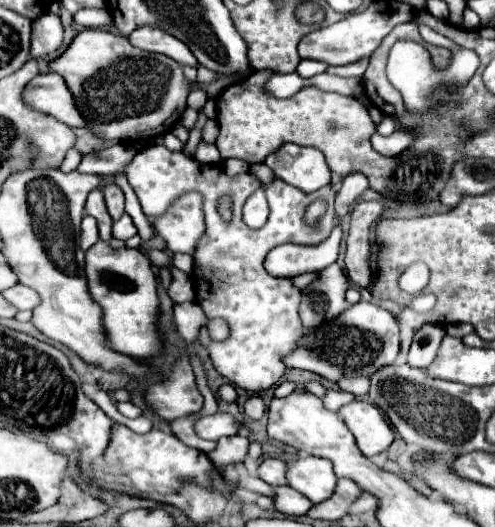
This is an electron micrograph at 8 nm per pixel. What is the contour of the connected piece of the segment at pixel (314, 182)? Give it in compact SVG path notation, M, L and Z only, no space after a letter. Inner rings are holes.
M284 144L266 158L266 166L270 166L286 184L296 186L306 194L330 184L330 168L326 166L324 154L316 148Z

